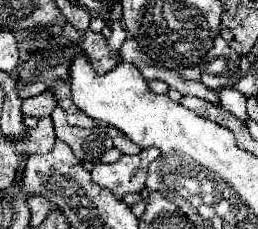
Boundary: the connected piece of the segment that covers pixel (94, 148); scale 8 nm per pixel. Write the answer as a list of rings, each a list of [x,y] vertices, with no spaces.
[[[56,107],[52,111],[52,121],[54,121],[54,129],[56,129],[56,139],[64,141],[74,155],[80,161],[100,161],[100,157],[112,149],[110,137],[106,137],[104,127],[92,127],[92,129],[82,129],[82,127],[70,127],[66,123],[66,115],[60,107]]]

